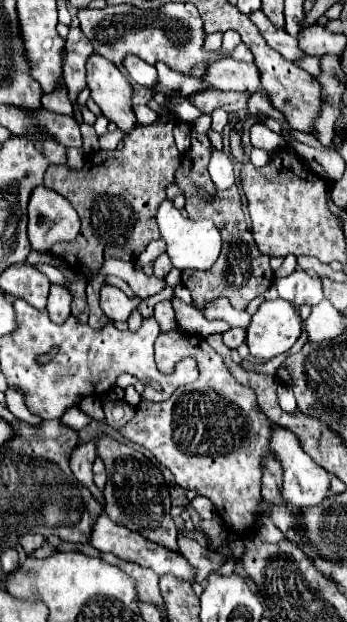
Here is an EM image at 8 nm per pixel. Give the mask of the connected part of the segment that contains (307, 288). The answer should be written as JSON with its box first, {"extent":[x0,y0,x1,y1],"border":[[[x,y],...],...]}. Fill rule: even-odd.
{"extent":[275,269,325,309],"border":[[[295,269],[289,277],[275,279],[275,289],[281,299],[291,301],[297,309],[301,305],[317,305],[325,299],[321,279],[313,279],[303,269]]]}

